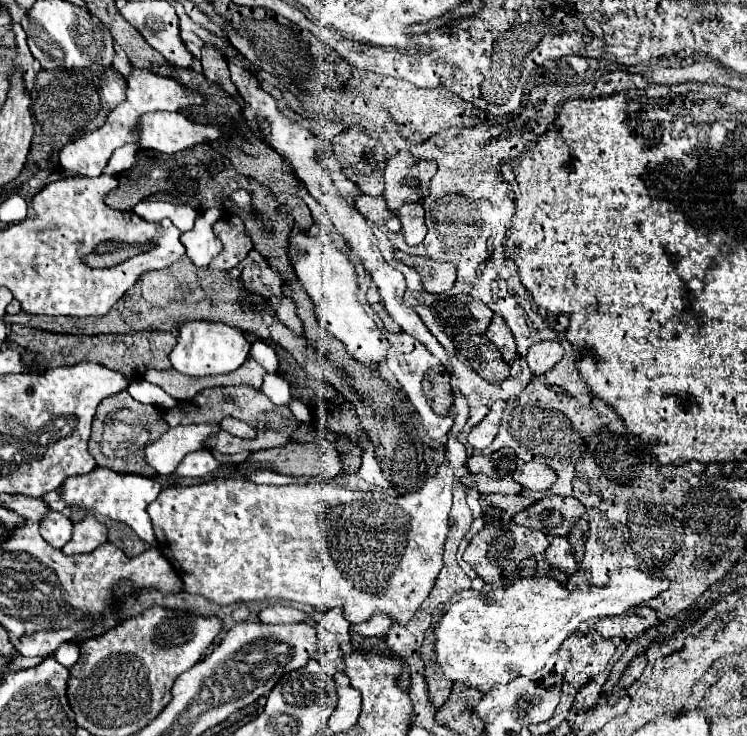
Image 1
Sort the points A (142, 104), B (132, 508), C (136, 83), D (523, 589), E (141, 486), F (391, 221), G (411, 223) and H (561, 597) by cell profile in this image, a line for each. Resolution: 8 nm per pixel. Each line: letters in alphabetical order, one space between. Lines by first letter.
A C
B E
D H
F
G

